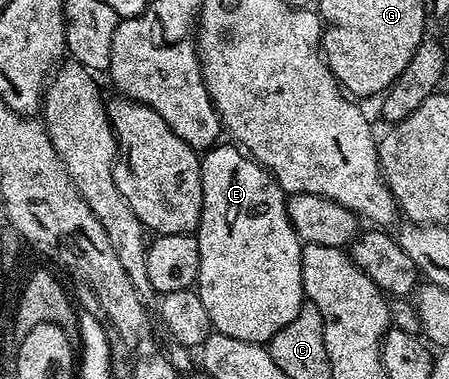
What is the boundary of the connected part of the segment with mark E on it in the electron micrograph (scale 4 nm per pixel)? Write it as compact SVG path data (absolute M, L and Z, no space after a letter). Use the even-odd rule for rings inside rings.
M223 145L206 151L199 163L203 211L197 231L201 252L197 289L209 312L211 325L218 333L237 340L267 344L303 307L301 256L304 243L298 240L288 195L279 187L271 171L240 147Z

